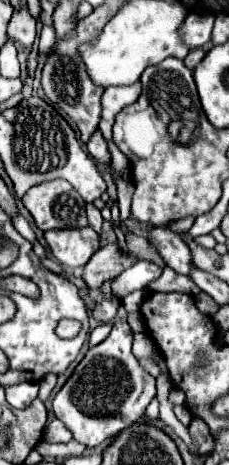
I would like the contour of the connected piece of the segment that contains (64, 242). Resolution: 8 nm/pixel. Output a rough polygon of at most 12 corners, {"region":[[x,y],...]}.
{"region":[[86,228],[48,230],[52,256],[70,268],[84,266],[100,248]]}

